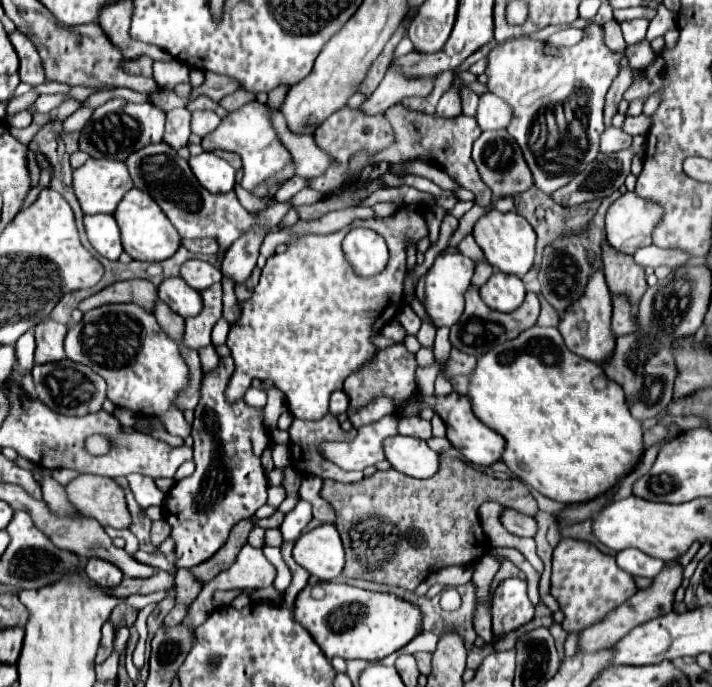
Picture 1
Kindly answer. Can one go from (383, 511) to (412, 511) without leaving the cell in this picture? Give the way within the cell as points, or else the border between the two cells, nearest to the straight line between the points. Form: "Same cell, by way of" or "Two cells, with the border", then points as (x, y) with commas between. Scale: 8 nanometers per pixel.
Same cell, by way of (398, 512)

